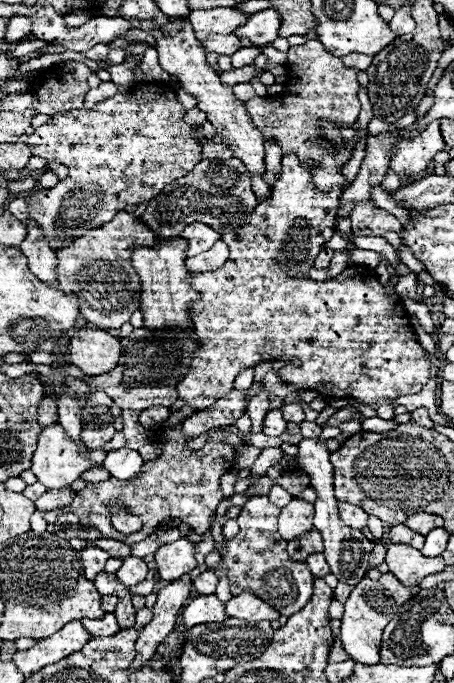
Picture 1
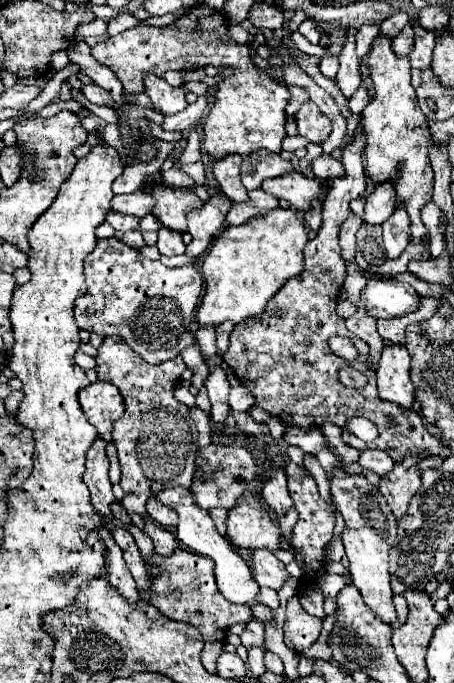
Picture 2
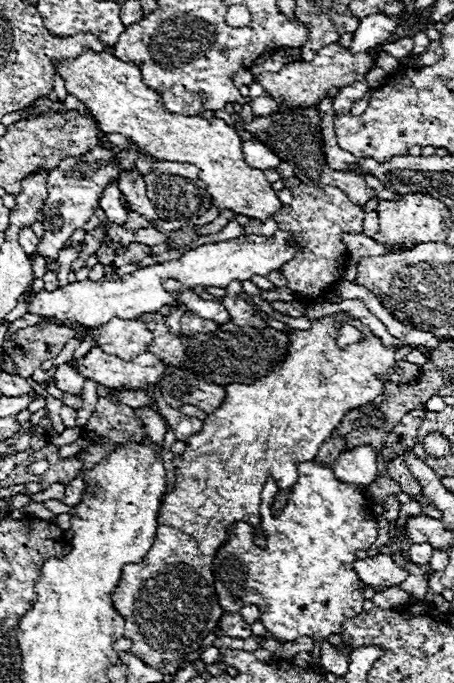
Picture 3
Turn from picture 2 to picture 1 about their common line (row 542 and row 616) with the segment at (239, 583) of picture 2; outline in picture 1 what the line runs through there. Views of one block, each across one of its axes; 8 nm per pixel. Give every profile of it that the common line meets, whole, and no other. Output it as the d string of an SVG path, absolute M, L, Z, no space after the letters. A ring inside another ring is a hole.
M216 594L198 596L194 598L182 614L182 624L186 628L198 626L198 624L210 624L210 622L224 622L228 616L224 616L226 604L218 600Z

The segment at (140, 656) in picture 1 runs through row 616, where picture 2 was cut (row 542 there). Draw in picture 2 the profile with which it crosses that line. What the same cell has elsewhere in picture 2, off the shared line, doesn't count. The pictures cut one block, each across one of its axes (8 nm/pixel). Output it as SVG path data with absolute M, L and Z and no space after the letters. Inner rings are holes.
M146 520L146 524L144 524L142 530L150 536L150 540L154 542L154 552L160 554L160 556L170 556L178 548L176 536L172 532L164 530L162 526L158 526L156 522Z

